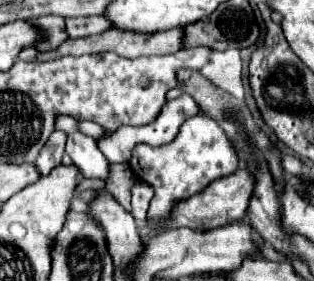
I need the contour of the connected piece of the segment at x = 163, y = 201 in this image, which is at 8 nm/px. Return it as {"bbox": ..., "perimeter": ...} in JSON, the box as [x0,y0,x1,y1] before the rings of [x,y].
{"bbox":[129,115,237,219],"perimeter":[[[195,115],[181,127],[175,141],[161,147],[149,147],[145,143],[137,145],[133,149],[133,157],[129,159],[129,167],[137,179],[149,183],[155,191],[147,217],[161,219],[169,215],[177,201],[189,199],[191,195],[203,191],[211,181],[231,175],[237,169],[237,153],[225,131],[213,119]]]}

